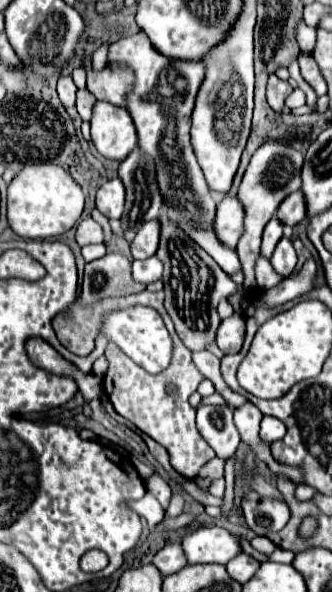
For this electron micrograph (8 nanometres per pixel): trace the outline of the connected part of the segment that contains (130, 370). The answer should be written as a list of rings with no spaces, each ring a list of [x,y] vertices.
[[[142,291],[142,293],[134,293],[128,297],[108,297],[108,299],[100,299],[92,305],[82,305],[80,297],[64,311],[56,317],[56,325],[66,325],[66,321],[98,321],[98,305],[106,305],[106,303],[142,303],[142,305],[150,305],[156,307],[158,313],[162,313],[162,319],[174,339],[174,355],[172,355],[172,365],[158,375],[150,375],[148,371],[144,371],[140,365],[136,365],[130,357],[126,357],[124,353],[120,353],[118,347],[108,345],[106,349],[106,359],[108,359],[108,373],[106,373],[106,381],[104,381],[104,389],[116,409],[116,413],[120,413],[124,419],[128,419],[130,423],[134,423],[142,433],[154,437],[154,441],[158,441],[160,445],[164,445],[170,453],[170,463],[172,467],[186,479],[196,479],[200,469],[212,459],[216,457],[214,449],[204,441],[204,437],[198,433],[194,417],[196,417],[196,409],[188,403],[188,397],[196,391],[198,383],[204,379],[200,375],[200,371],[196,369],[194,361],[192,361],[192,353],[184,347],[184,343],[180,341],[180,337],[174,331],[174,323],[168,317],[166,309],[164,309],[164,293],[150,293],[150,291]]]

